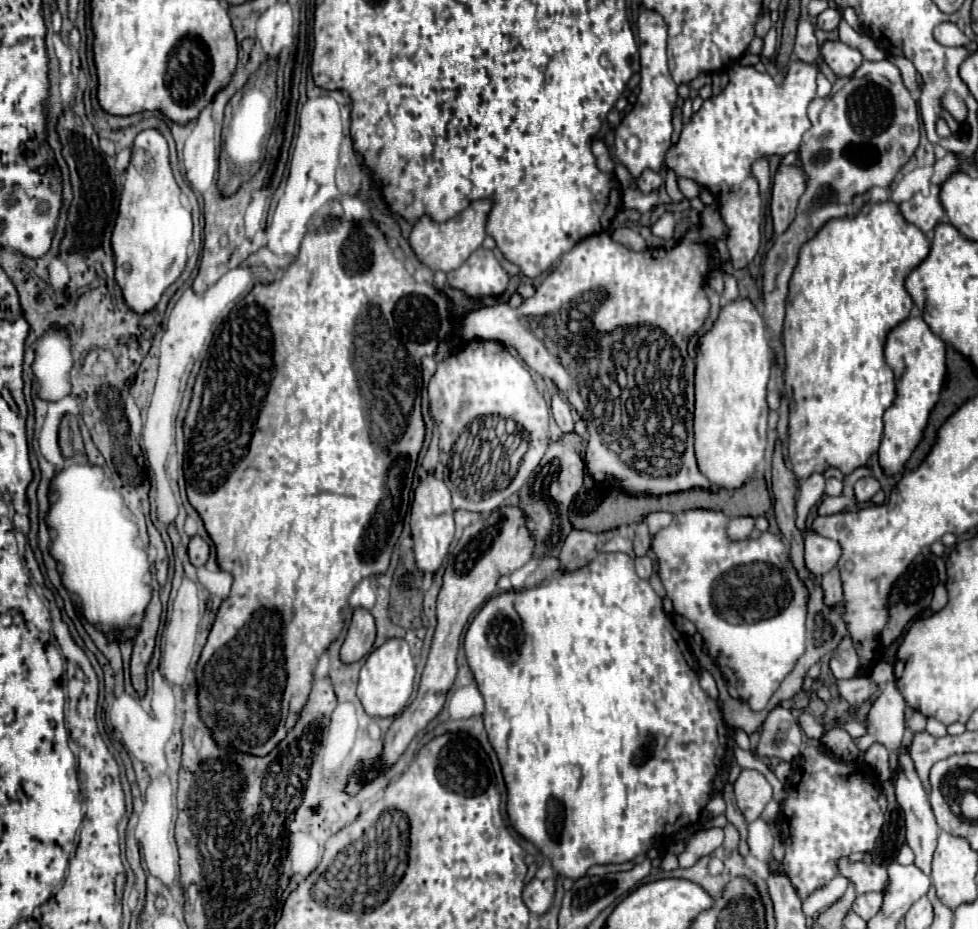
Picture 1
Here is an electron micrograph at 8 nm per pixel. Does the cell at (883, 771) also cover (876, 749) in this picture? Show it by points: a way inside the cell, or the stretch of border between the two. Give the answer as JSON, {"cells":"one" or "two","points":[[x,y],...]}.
{"cells":"one","points":[[880,759]]}

